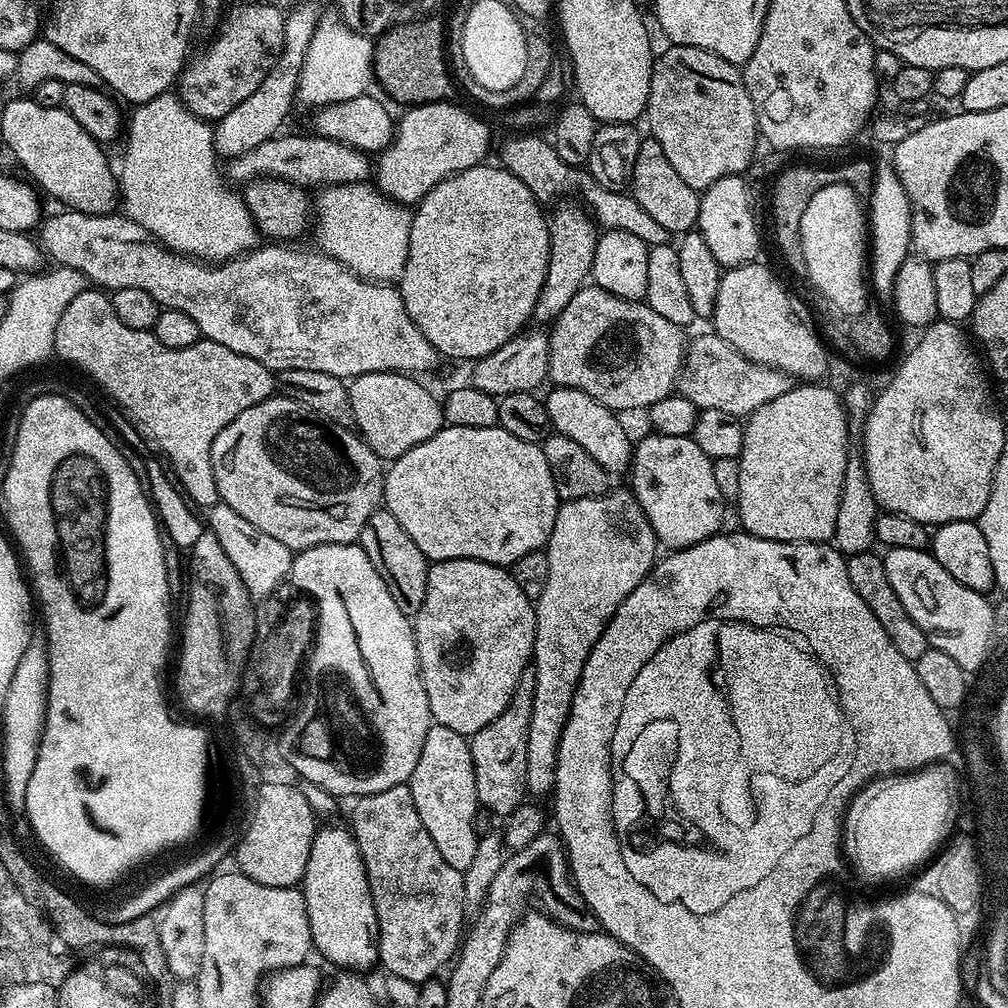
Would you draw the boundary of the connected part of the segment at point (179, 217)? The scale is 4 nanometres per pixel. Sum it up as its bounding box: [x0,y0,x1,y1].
[118,91,262,262]

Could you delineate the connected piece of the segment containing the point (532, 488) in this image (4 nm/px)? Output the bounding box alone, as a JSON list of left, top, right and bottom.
[383,424,561,566]

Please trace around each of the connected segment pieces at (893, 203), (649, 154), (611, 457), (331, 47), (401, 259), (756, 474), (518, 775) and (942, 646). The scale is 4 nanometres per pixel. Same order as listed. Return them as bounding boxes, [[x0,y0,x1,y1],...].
[[870,162,912,298],[630,139,701,234],[543,386,634,474],[298,18,373,110],[314,183,412,281],[734,382,850,544],[470,666,536,818],[883,548,994,674]]

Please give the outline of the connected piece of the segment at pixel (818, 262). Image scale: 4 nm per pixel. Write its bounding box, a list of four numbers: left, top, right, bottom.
[800,183,866,312]

